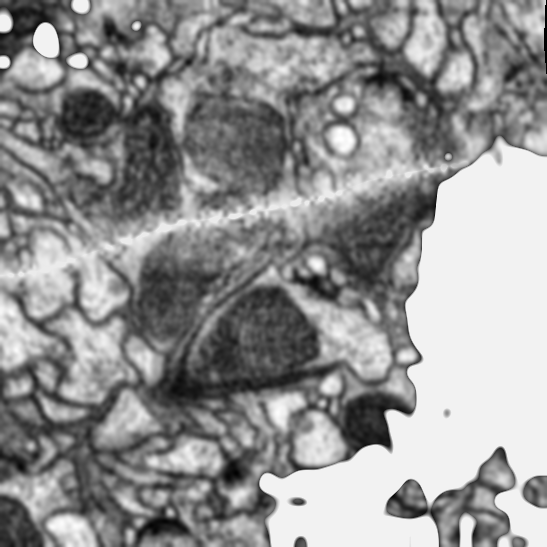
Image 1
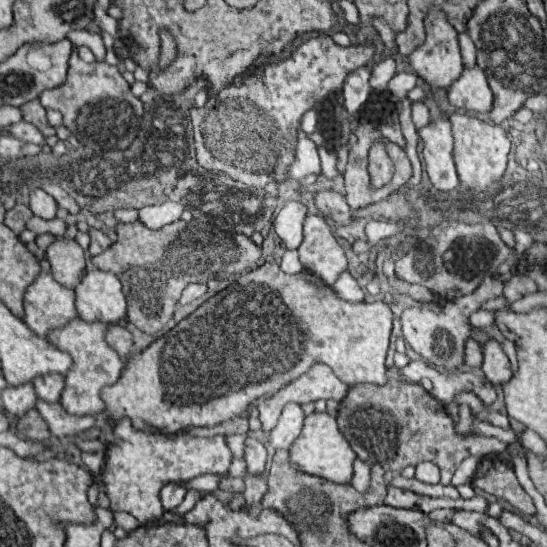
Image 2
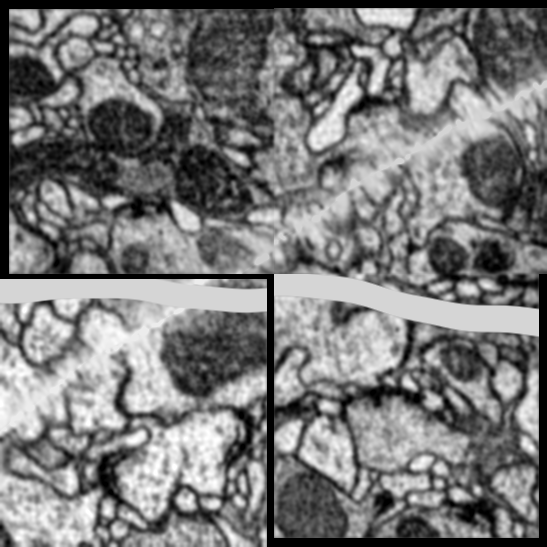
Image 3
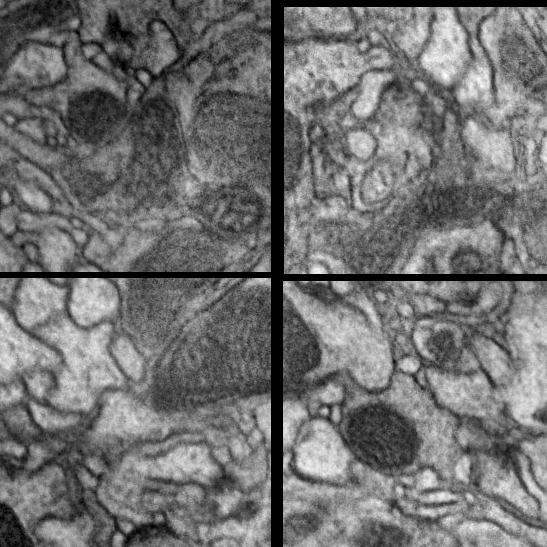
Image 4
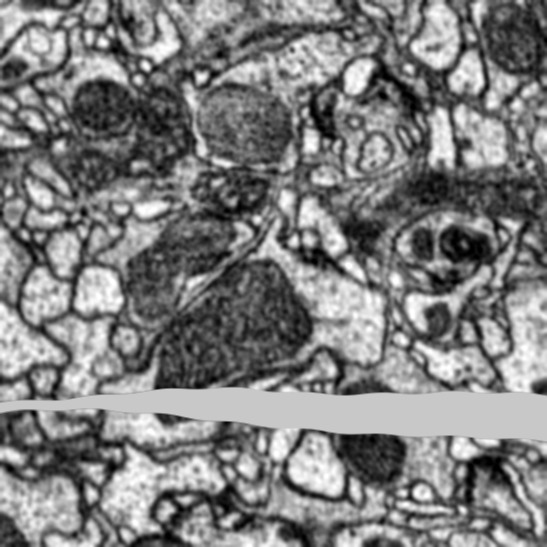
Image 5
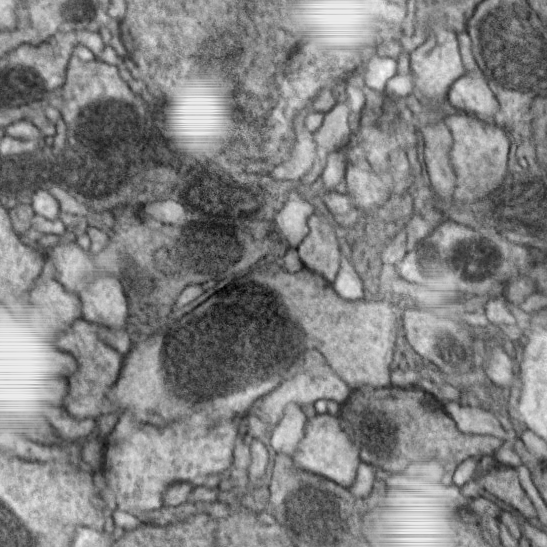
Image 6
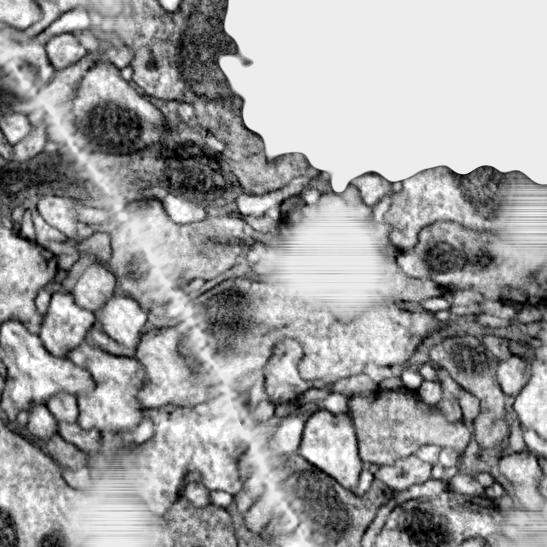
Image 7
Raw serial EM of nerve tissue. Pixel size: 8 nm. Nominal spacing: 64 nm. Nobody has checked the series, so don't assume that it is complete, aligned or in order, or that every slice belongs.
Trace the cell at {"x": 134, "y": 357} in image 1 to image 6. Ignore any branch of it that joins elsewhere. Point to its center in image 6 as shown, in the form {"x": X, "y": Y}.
{"x": 118, "y": 339}

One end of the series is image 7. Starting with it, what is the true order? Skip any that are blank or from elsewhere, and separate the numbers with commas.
7, 3, 6, 2, 5, 4, 1

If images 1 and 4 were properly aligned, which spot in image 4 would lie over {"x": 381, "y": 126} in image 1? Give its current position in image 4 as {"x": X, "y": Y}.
{"x": 399, "y": 131}

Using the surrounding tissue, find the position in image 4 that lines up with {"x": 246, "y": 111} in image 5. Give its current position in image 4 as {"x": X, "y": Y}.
{"x": 243, "y": 121}

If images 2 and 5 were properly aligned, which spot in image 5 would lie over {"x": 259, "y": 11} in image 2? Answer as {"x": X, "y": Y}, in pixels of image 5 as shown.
{"x": 259, "y": 4}

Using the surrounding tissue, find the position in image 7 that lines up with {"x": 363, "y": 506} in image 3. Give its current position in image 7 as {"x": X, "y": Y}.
{"x": 364, "y": 499}

